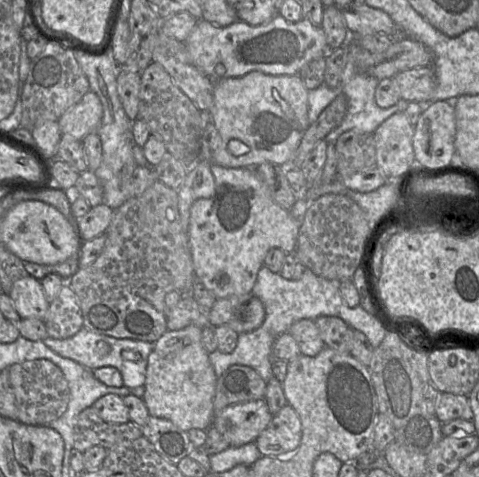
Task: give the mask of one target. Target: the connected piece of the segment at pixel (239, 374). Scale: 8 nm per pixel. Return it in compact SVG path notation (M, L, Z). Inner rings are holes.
M232 365L216 382L213 401L215 416L229 405L264 398L266 381L252 368Z

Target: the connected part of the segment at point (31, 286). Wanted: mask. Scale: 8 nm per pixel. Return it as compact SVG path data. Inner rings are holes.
M31 276L20 278L12 283L7 294L20 317L36 318L43 321L50 302L45 297L40 280Z

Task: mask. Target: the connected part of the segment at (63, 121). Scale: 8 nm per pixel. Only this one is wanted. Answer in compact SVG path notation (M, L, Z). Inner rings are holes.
M89 91L82 99L69 108L58 120L62 137L82 141L91 133L96 133L103 116L103 108L98 96Z

